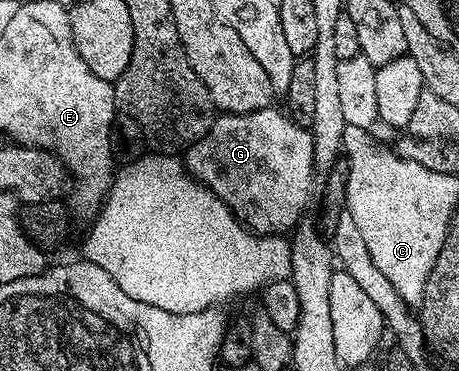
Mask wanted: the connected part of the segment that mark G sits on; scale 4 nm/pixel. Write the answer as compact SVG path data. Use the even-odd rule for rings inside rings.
M269 108L258 112L250 112L249 114L221 113L213 121L212 126L206 132L206 136L202 136L202 140L198 140L187 150L186 169L196 181L213 190L249 230L261 236L280 236L291 231L305 217L304 209L307 208L308 201L312 198L312 173L317 173L318 167L314 160L314 144L312 143L311 133L305 127L297 126L287 113L282 112L282 114L279 114L276 108Z

